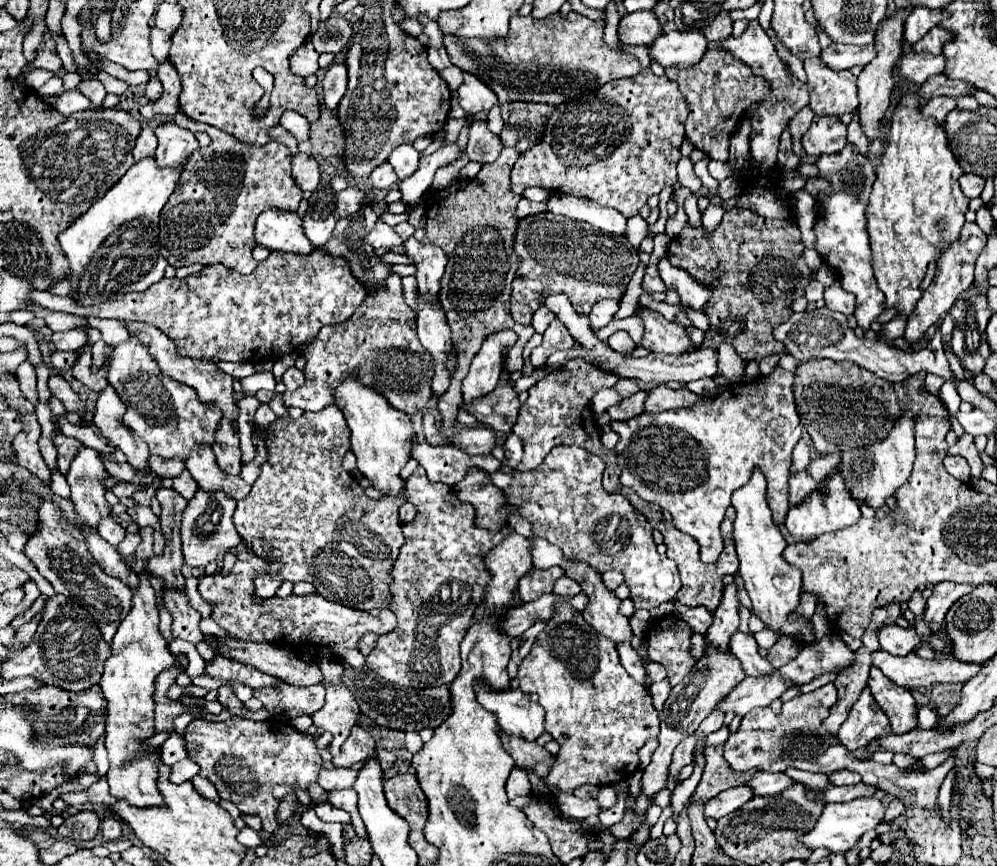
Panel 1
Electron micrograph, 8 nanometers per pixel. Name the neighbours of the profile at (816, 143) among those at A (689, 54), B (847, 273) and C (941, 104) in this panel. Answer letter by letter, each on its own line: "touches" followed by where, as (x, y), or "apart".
A: apart
B: touches (834, 152)
C: apart

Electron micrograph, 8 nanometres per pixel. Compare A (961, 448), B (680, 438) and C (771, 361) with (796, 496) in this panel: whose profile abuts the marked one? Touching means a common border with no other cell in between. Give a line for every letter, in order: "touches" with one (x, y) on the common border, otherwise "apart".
A: apart
B: touches (787, 491)
C: apart

